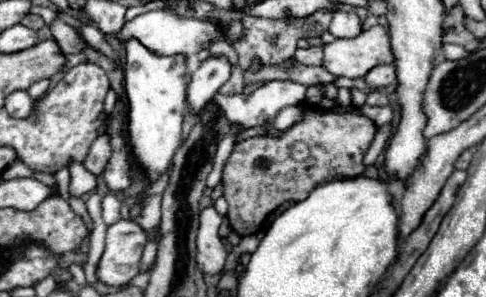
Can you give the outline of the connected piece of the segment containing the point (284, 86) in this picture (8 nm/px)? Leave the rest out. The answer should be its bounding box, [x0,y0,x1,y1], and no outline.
[212,80,306,128]

